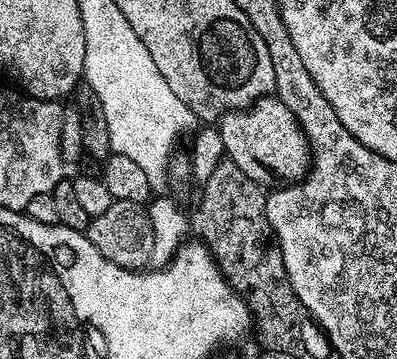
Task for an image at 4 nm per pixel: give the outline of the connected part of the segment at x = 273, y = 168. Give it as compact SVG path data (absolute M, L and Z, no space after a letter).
M275 96L260 98L253 106L244 110L232 110L229 114L223 114L218 119L218 129L222 136L222 148L224 149L227 161L238 164L250 180L261 184L276 182L272 184L287 184L298 182L308 173L308 167L312 160L312 152L308 148L308 137L302 132L302 128L296 123L296 117L282 104Z

